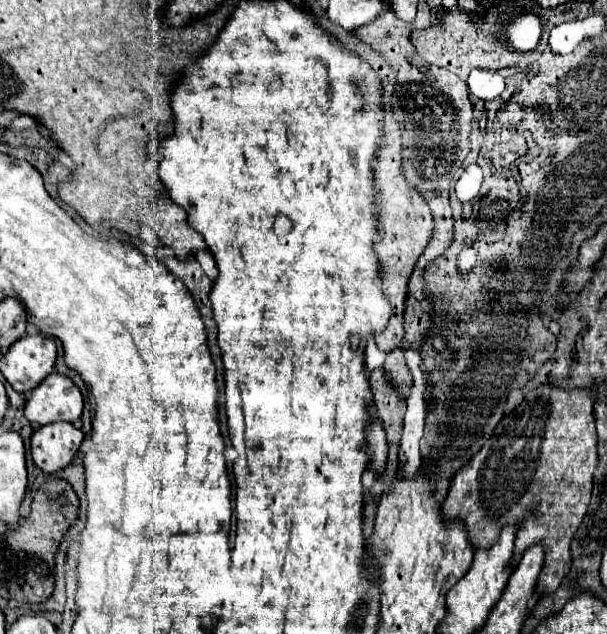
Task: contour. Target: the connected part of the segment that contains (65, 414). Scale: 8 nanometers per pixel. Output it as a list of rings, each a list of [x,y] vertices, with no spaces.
[[[52,372],[28,396],[24,416],[28,422],[46,426],[52,422],[74,422],[82,416],[82,394],[68,376]]]

